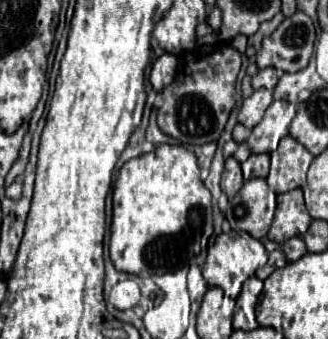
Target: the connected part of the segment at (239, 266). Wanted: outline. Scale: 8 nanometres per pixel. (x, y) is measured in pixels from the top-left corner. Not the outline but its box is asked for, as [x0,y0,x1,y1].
[202,231,268,299]

